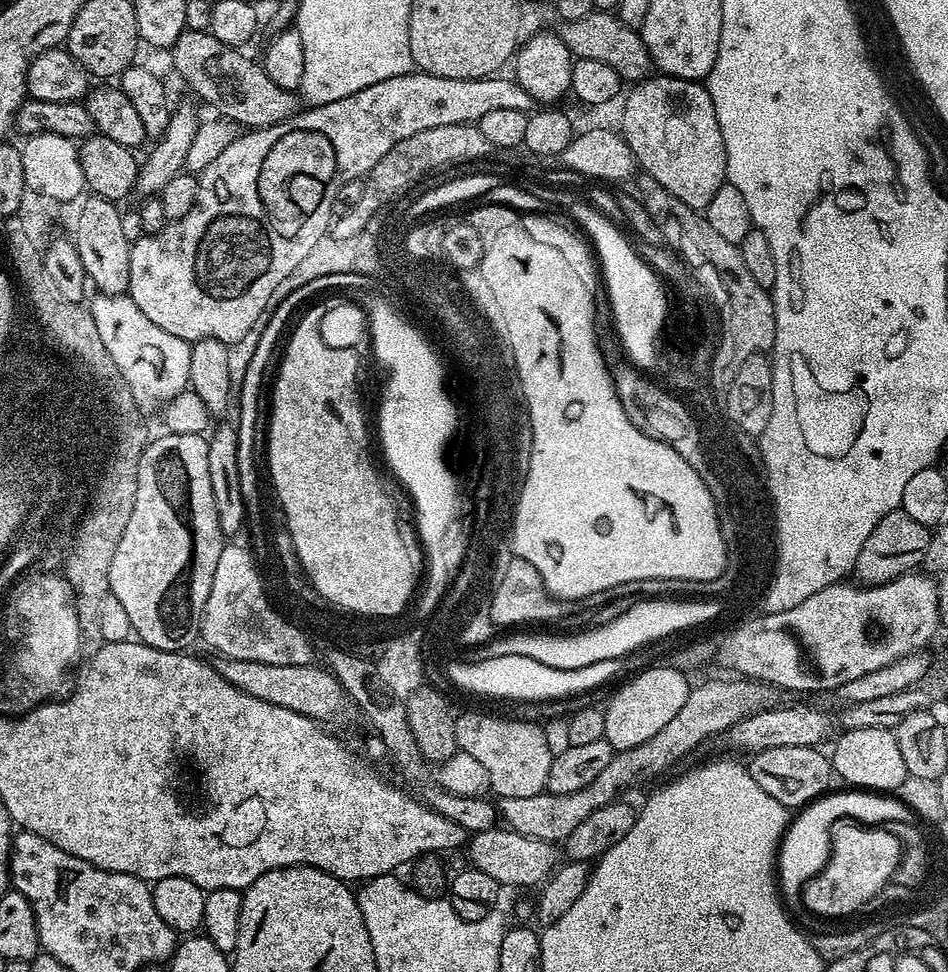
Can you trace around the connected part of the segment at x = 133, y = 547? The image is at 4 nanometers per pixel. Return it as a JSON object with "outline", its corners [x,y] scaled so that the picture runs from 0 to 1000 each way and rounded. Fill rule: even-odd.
{"outline":[[[174,443],[174,449],[157,452],[152,461],[150,471],[146,475],[146,508],[141,508],[141,525],[137,529],[137,537],[129,548],[129,558],[120,566],[120,574],[116,574],[116,591],[114,592],[114,609],[117,616],[129,619],[133,632],[139,641],[142,657],[149,663],[157,663],[172,671],[194,671],[203,662],[208,662],[211,652],[213,632],[217,628],[217,615],[222,615],[222,603],[226,599],[226,586],[230,582],[230,574],[234,570],[238,552],[230,541],[230,525],[226,521],[226,504],[222,501],[222,483],[219,475],[218,452],[209,445],[184,445]]]}

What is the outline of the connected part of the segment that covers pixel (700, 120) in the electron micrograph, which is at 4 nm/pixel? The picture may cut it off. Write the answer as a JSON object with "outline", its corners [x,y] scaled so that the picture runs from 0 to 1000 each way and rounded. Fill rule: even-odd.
{"outline":[[[688,76],[682,80],[674,83],[670,87],[671,91],[662,99],[662,104],[658,107],[658,132],[656,139],[662,145],[664,152],[671,160],[674,172],[680,178],[688,180],[711,204],[724,208],[724,212],[735,216],[746,215],[749,204],[753,204],[753,200],[757,200],[759,192],[766,188],[768,172],[766,171],[766,150],[762,146],[762,134],[757,130],[757,117],[753,117],[753,105],[749,101],[746,90],[742,85],[733,82],[720,82],[714,78],[701,78],[699,76]]]}

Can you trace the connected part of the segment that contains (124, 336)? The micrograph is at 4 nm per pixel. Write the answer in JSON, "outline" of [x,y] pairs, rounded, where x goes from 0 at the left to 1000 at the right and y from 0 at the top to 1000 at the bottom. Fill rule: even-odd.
{"outline":[[[98,303],[95,320],[99,331],[103,331],[103,344],[124,377],[124,385],[131,391],[131,398],[139,407],[145,421],[172,421],[178,412],[199,398],[200,360],[203,354],[188,348],[171,335],[162,335],[146,315],[141,315],[138,305]]]}

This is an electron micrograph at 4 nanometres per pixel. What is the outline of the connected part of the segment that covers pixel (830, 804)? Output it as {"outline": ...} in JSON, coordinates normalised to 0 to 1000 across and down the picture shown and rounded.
{"outline":[[[919,813],[890,814],[895,815],[878,815],[850,827],[834,843],[820,878],[821,909],[828,933],[835,944],[857,961],[870,959],[873,953],[868,945],[862,944],[845,929],[847,913],[854,902],[861,901],[869,893],[877,877],[877,856],[882,848],[898,844],[914,850],[926,850],[939,845],[962,846],[964,842],[962,832],[945,819]]]}

